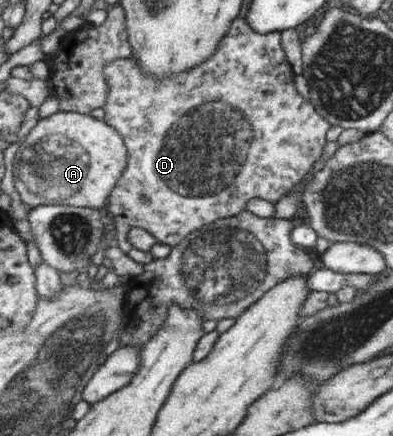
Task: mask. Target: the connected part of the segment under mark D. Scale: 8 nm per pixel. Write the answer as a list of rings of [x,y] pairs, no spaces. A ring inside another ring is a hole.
[[[236,19],[204,64],[188,72],[171,77],[145,75],[130,57],[111,60],[104,66],[103,75],[110,90],[102,106],[103,119],[120,132],[120,137],[124,136],[123,144],[128,144],[130,160],[124,180],[116,184],[116,192],[112,192],[107,208],[114,224],[117,247],[125,256],[140,262],[140,250],[126,240],[130,228],[142,228],[156,243],[173,247],[192,231],[239,214],[252,199],[260,198],[272,204],[284,200],[292,193],[292,188],[320,164],[324,148],[328,148],[332,124],[308,99],[296,94],[292,84],[294,74],[278,40],[278,32],[257,33],[244,19]],[[172,118],[178,118],[178,122],[170,126]]]

